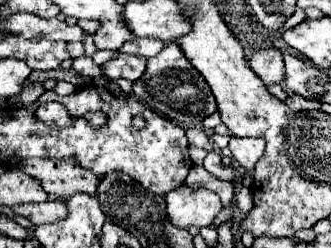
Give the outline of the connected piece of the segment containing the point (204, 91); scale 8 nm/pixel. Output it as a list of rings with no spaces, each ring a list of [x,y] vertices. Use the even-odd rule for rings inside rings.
[[[178,43],[166,45],[156,57],[148,59],[148,69],[142,75],[142,79],[138,79],[138,83],[132,85],[132,95],[152,111],[158,111],[158,115],[170,119],[172,123],[178,123],[178,127],[184,129],[198,125],[216,111],[216,101],[208,83],[186,59]]]

